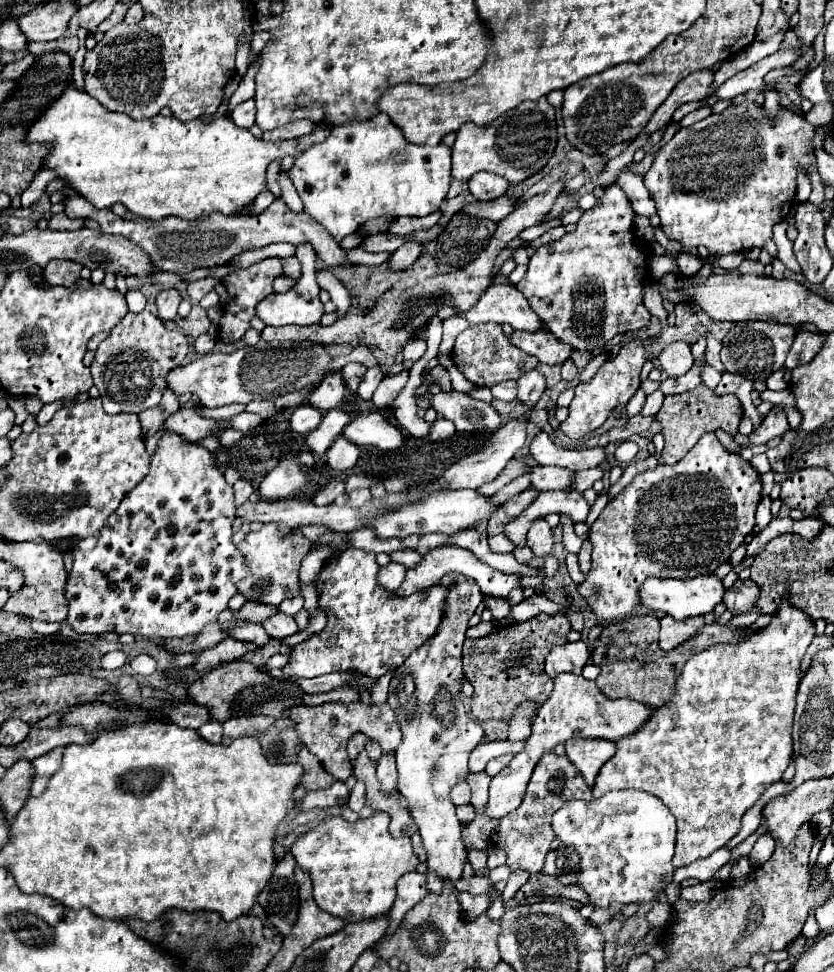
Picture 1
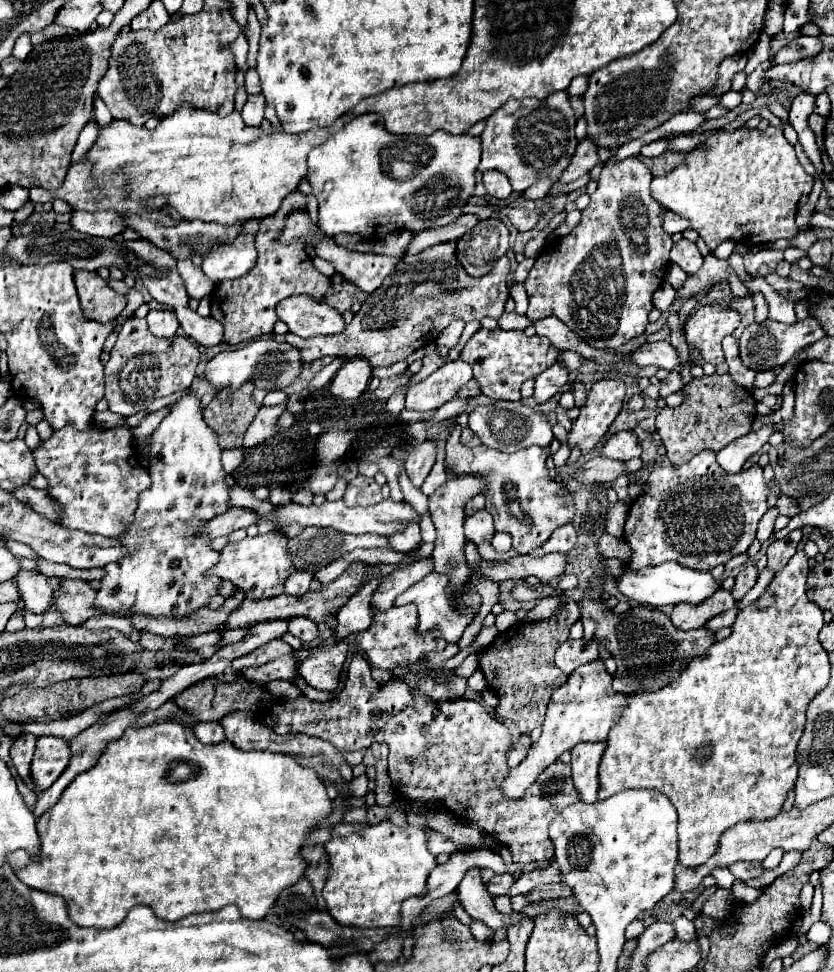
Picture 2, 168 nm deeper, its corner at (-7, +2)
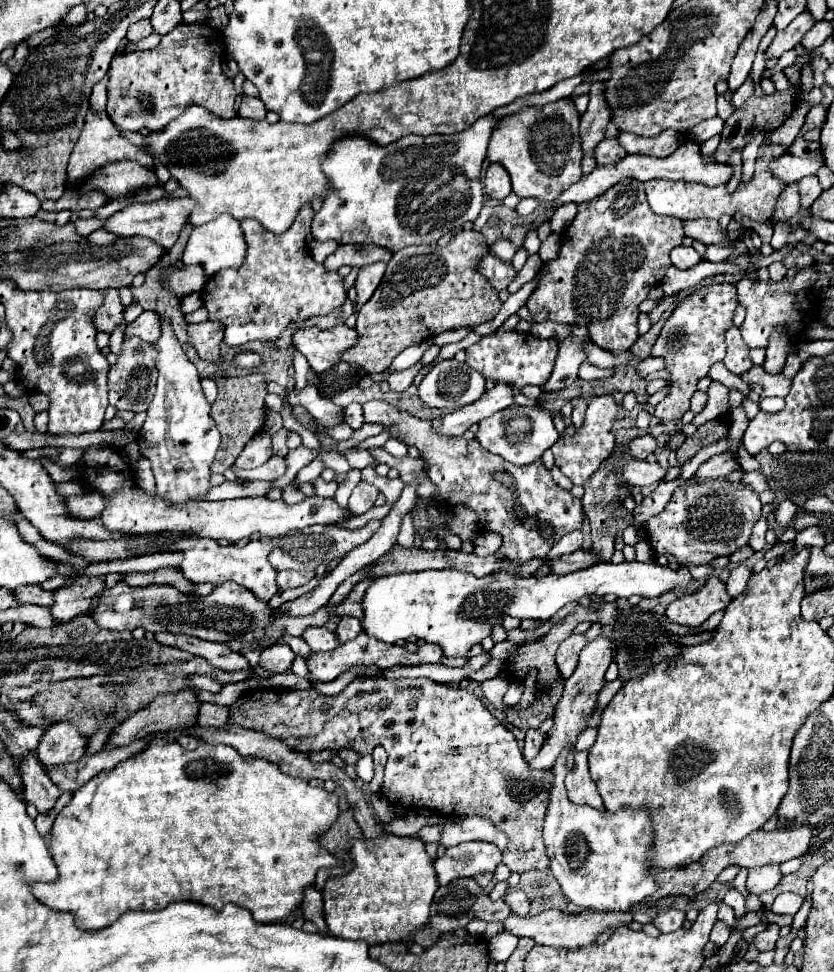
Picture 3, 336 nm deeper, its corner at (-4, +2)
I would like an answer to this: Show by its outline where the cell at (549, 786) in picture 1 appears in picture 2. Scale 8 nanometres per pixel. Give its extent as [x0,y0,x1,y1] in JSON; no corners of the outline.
[256,653,578,865]

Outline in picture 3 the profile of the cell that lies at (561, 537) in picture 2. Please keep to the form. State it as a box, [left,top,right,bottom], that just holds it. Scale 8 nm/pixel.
[547,531,583,559]

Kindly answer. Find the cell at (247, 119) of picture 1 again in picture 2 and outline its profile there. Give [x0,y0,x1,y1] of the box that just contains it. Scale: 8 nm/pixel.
[242,95,266,125]

